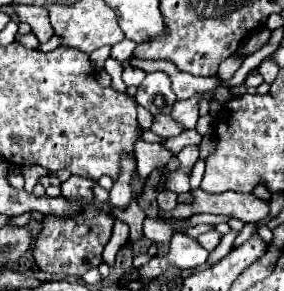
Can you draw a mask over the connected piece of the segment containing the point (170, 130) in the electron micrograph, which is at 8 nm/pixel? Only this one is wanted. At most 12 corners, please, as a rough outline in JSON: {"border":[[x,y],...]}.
{"border":[[171,116],[153,118],[151,130],[159,136],[179,136],[185,128]]}

